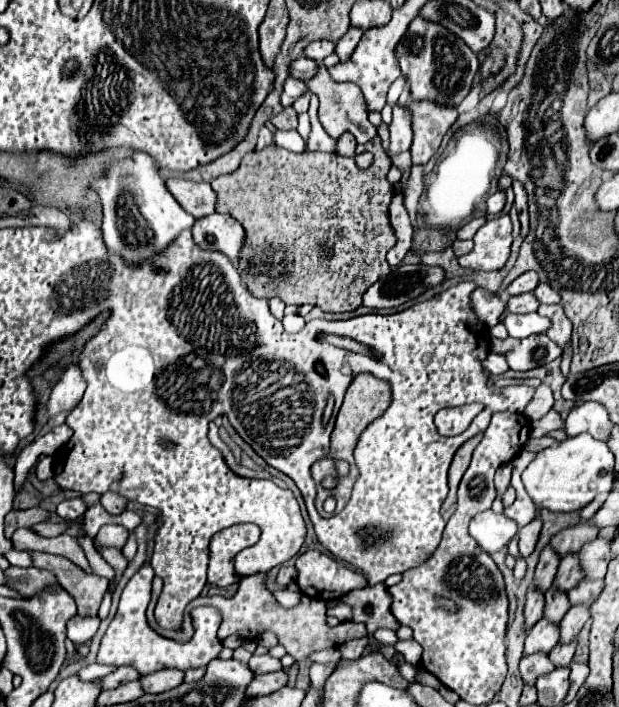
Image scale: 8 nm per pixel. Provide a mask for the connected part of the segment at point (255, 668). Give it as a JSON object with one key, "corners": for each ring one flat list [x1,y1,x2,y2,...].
{"corners":[[253,655,249,659,249,669,257,675,261,673,273,673,273,671,281,671,281,661,271,657,271,655]]}

